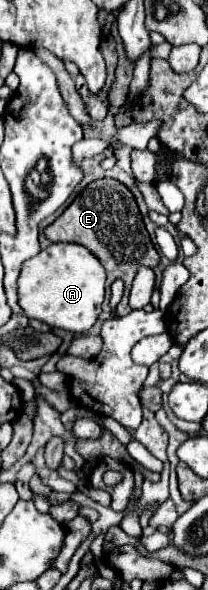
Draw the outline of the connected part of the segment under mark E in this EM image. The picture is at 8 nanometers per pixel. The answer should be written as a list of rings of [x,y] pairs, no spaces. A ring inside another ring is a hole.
[[[101,178],[91,184],[87,184],[77,198],[67,206],[63,216],[59,216],[53,224],[45,228],[45,236],[49,242],[77,242],[91,250],[99,262],[103,264],[107,272],[107,286],[115,278],[123,278],[125,282],[125,294],[117,308],[117,314],[127,314],[131,308],[127,304],[131,282],[141,266],[157,266],[159,254],[149,238],[149,232],[145,230],[143,216],[139,214],[135,196],[131,190],[113,178]]]

